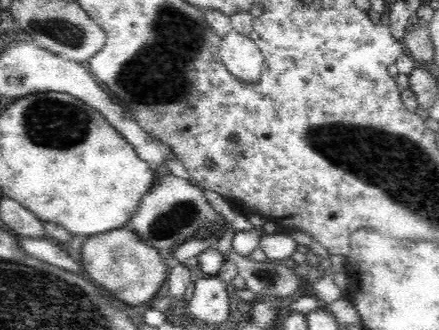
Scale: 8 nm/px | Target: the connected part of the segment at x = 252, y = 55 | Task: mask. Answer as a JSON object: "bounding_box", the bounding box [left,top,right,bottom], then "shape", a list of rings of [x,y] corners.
{"bounding_box":[217,30,264,83],"shape":[[[232,30],[217,41],[222,66],[234,77],[256,83],[264,68],[264,57],[251,37]]]}

